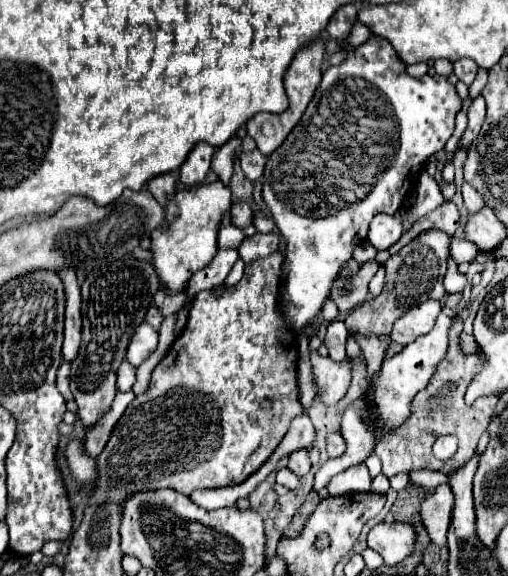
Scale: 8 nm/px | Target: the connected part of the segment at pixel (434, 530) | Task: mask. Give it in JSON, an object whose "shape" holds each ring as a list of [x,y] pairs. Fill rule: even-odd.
{"shape":[[[441,483],[435,487],[433,495],[429,495],[419,505],[419,517],[429,533],[431,541],[435,545],[447,545],[447,529],[449,529],[449,517],[453,511],[453,493],[449,493],[449,485]]]}

